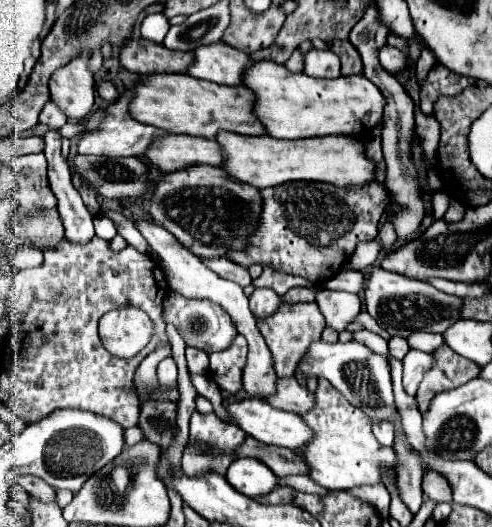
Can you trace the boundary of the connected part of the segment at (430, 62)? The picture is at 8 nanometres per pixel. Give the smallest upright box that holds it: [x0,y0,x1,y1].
[417,48,435,82]

